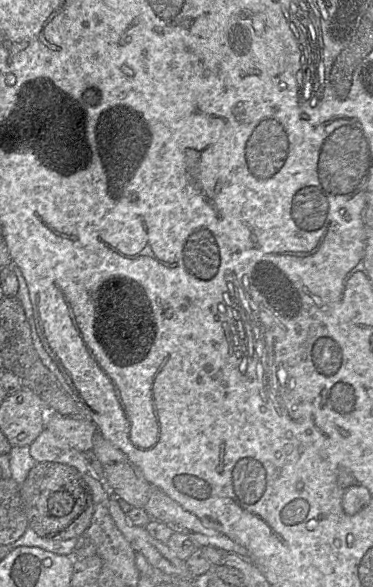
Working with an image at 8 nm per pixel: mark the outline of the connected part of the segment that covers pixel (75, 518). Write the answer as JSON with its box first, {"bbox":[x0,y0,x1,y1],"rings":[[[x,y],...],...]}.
{"bbox":[20,463,94,540],"rings":[[[37,463],[20,486],[21,500],[29,528],[49,540],[80,537],[91,524],[94,513],[93,493],[81,473],[73,466],[57,463]]]}

